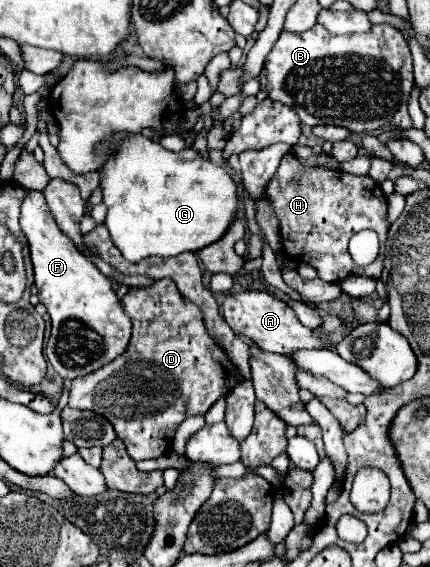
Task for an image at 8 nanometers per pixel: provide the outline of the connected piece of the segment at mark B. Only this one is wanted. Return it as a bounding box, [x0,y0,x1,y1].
[261,24,413,136]

